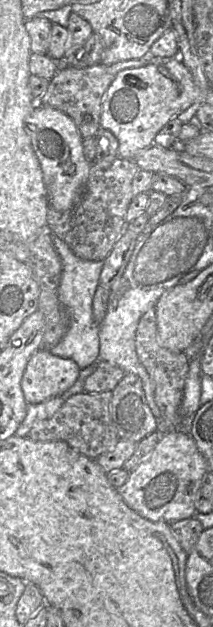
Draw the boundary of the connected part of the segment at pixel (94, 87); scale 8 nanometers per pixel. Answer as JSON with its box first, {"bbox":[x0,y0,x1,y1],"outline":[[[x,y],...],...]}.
{"bbox":[40,52,162,140],"outline":[[[147,52],[140,59],[124,60],[111,65],[97,64],[85,68],[76,68],[68,66],[67,68],[60,69],[56,73],[56,75],[50,80],[48,89],[41,97],[40,101],[42,105],[50,106],[68,115],[74,121],[83,140],[85,138],[93,137],[96,135],[98,129],[100,128],[100,116],[102,112],[102,103],[104,101],[105,93],[109,88],[111,82],[115,78],[116,74],[123,69],[145,66],[151,63],[153,59],[162,59],[162,58],[156,58],[152,54],[150,54],[150,52]]]}

